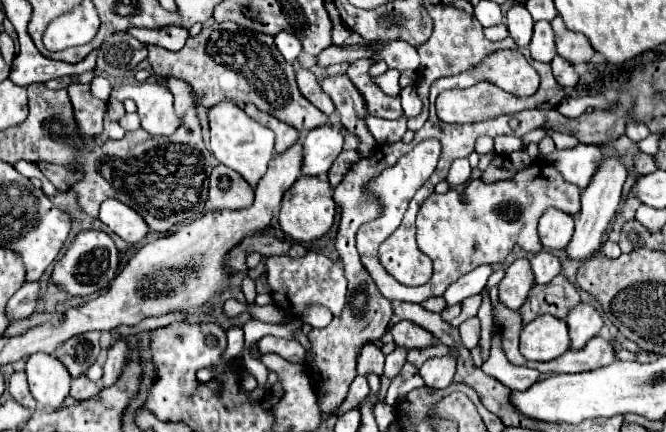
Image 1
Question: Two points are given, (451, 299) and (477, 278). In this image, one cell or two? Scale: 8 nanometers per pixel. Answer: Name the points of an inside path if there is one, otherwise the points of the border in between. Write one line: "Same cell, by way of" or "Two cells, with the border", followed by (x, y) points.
Same cell, by way of (465, 291)

